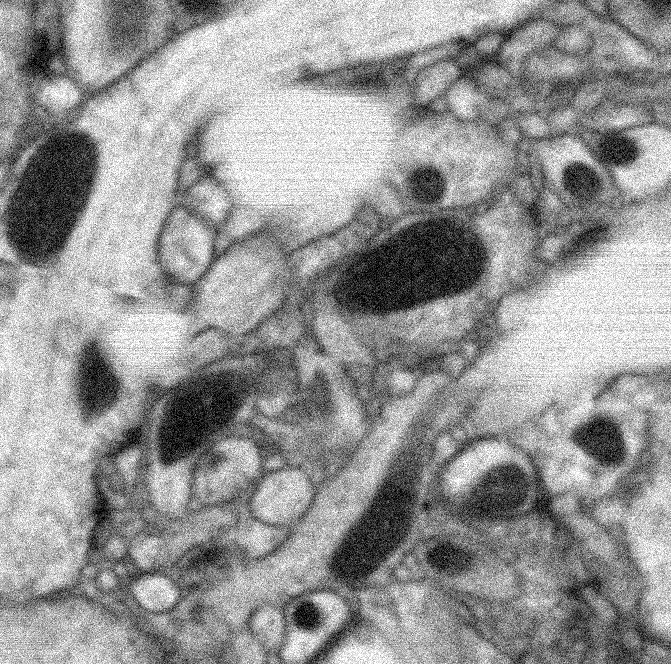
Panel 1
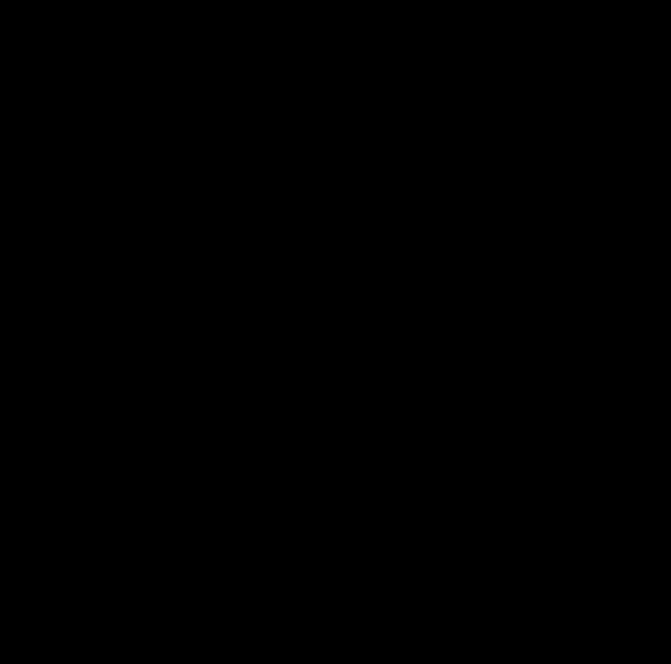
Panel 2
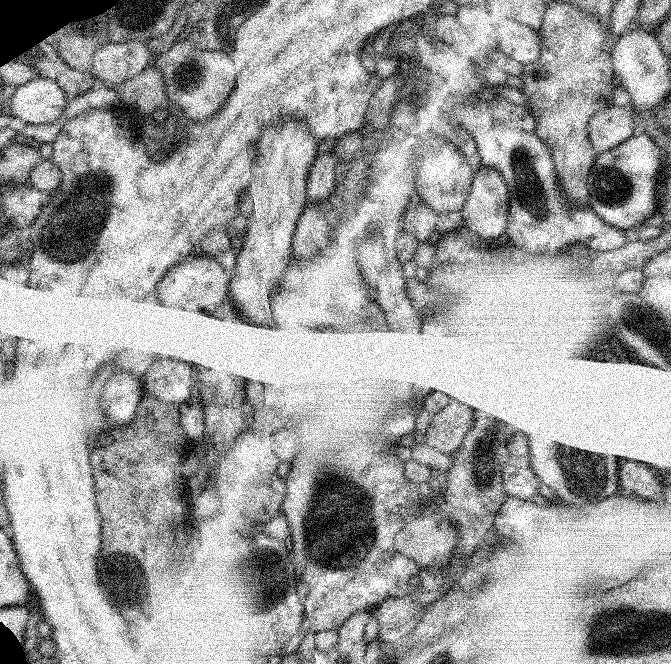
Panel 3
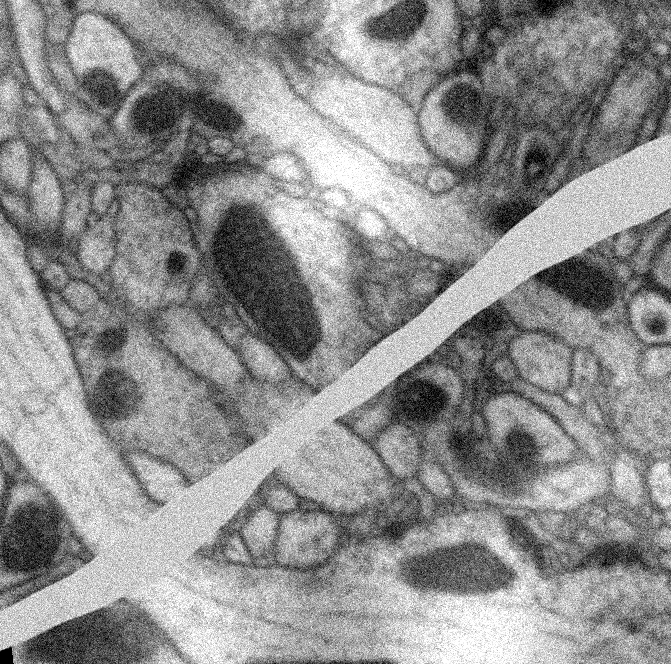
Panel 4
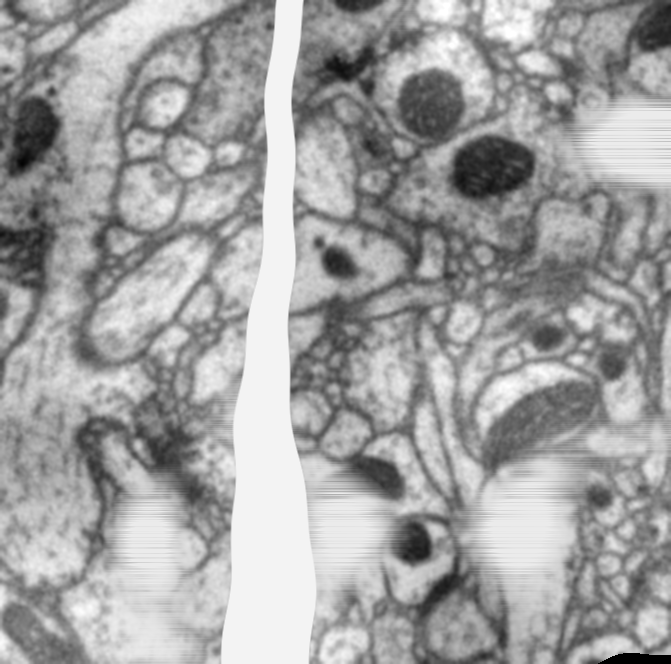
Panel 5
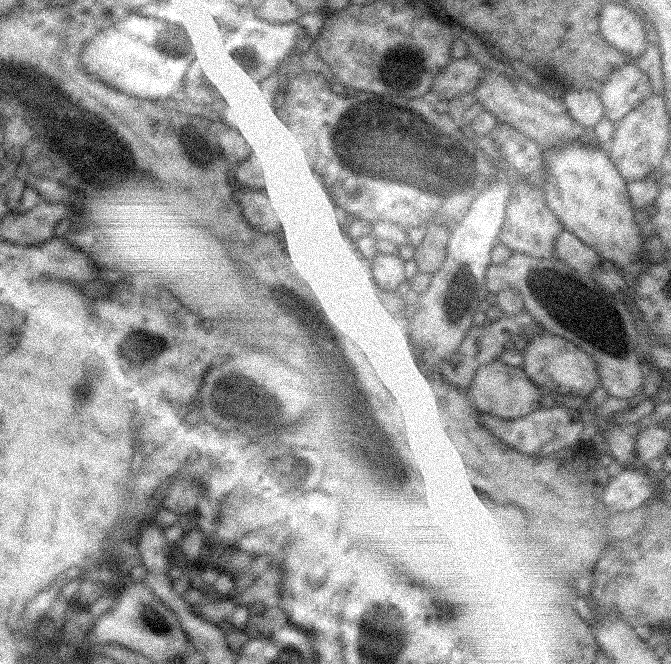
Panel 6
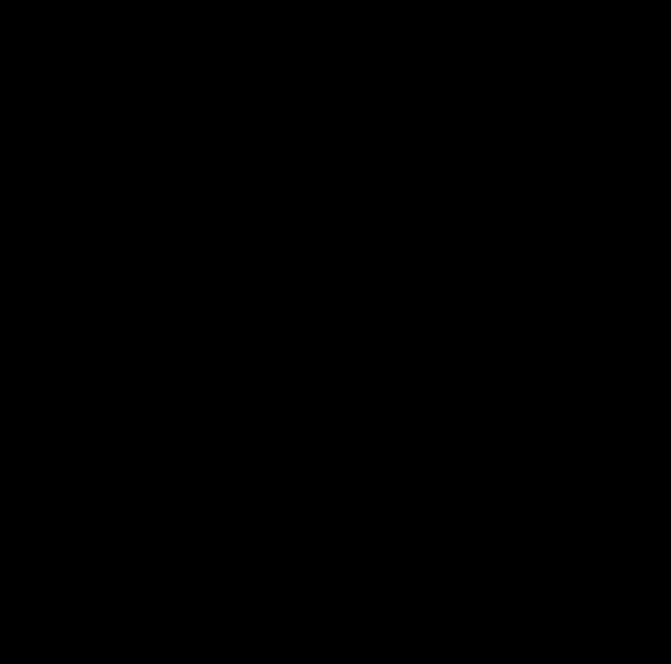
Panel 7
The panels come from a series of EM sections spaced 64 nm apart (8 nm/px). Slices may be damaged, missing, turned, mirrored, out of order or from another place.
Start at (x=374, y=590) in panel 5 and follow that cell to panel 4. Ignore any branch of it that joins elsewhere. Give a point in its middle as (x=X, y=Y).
(x=657, y=362)

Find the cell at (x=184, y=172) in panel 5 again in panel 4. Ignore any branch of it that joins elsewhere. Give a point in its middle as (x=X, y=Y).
(x=258, y=533)

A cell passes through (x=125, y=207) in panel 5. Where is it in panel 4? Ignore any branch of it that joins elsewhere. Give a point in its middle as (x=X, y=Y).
(x=302, y=539)

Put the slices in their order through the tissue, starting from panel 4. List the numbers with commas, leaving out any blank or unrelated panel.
4, 1, 6, 3, 5

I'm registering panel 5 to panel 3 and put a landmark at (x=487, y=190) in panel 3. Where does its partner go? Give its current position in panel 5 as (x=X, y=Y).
(x=339, y=441)

